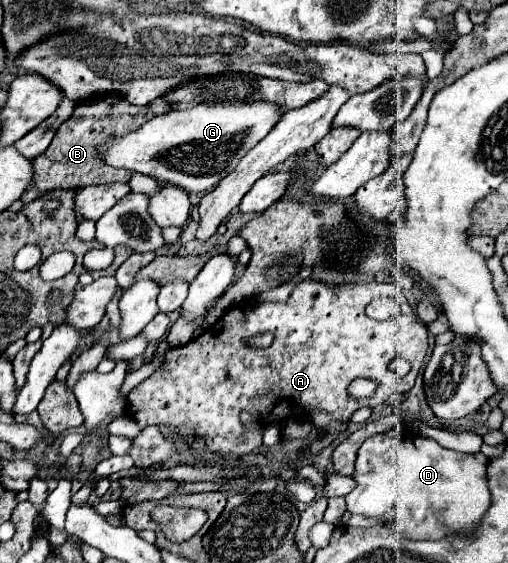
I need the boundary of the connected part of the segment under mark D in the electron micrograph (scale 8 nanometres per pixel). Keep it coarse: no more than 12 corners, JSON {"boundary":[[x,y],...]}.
{"boundary":[[376,433],[350,513],[408,539],[472,535],[490,507],[482,453]]}

